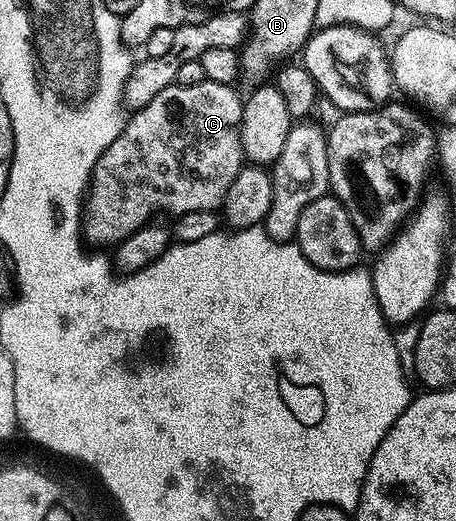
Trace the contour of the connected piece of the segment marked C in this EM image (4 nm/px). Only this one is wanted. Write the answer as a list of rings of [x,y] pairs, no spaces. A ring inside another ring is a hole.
[[[205,78],[199,85],[179,85],[174,83],[172,87],[163,89],[159,97],[152,101],[147,101],[145,107],[136,108],[126,118],[125,128],[119,133],[119,137],[105,148],[103,157],[99,159],[93,170],[93,178],[87,192],[87,200],[83,208],[83,231],[87,236],[88,242],[93,243],[110,243],[116,245],[125,240],[131,233],[139,230],[143,224],[150,222],[160,211],[170,211],[173,217],[183,213],[191,213],[195,209],[207,209],[208,211],[217,211],[222,206],[227,197],[227,189],[231,189],[231,181],[241,171],[243,164],[246,162],[245,149],[241,144],[241,118],[243,117],[243,95],[237,92],[236,86],[228,87],[219,85],[215,81]]]

